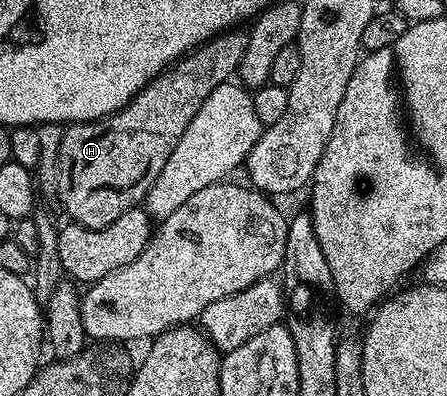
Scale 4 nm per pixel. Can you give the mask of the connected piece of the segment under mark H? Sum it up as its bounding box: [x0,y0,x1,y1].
[55,32,249,230]

